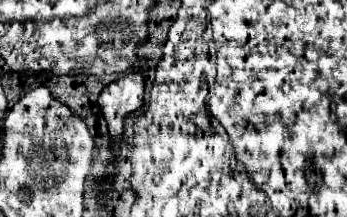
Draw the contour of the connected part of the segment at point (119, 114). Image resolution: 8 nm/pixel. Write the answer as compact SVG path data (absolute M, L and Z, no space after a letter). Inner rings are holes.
M130 73L118 81L108 83L102 89L98 105L102 107L102 115L108 121L112 139L122 139L124 119L128 113L136 111L142 105L142 95L144 95L142 73Z

